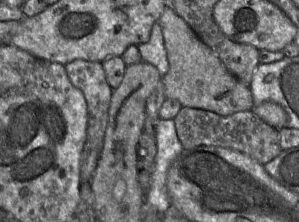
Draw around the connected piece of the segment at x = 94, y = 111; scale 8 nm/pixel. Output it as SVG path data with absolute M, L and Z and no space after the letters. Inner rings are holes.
M74 60L65 65L67 75L72 85L78 88L84 95L88 110L88 127L86 149L102 150L105 132L109 119L109 106L113 89L107 82L102 63L85 60Z

